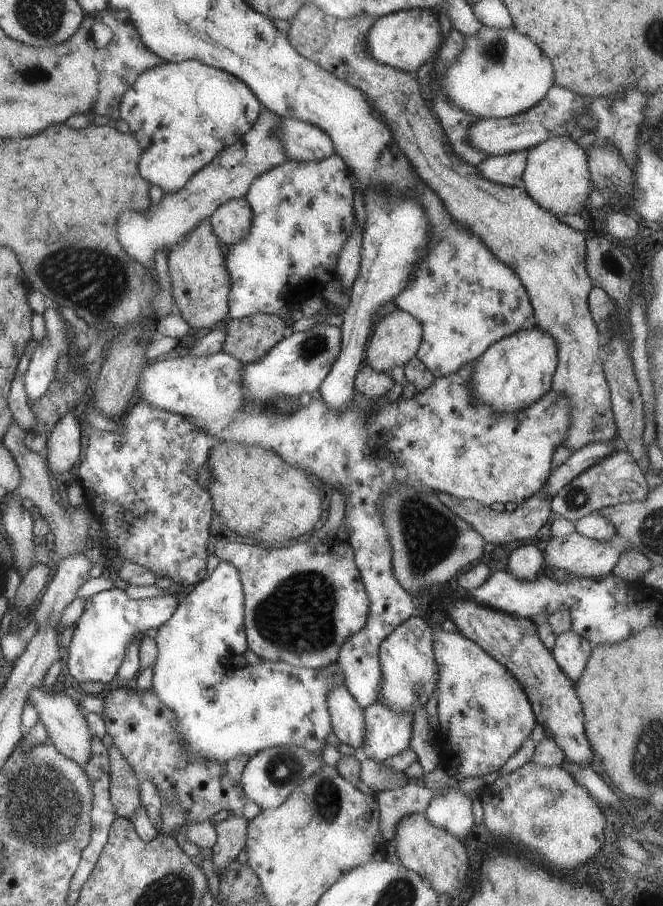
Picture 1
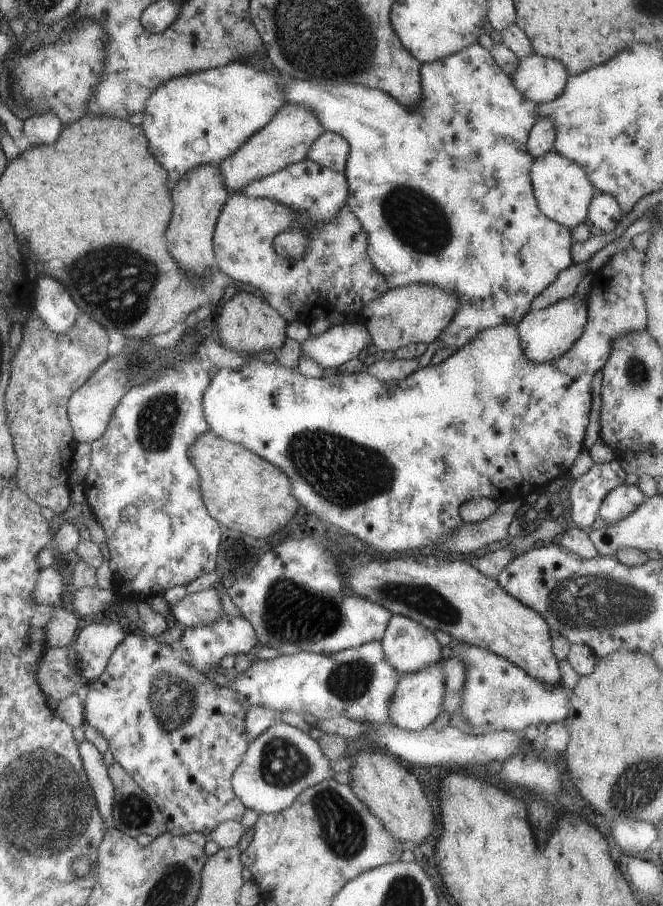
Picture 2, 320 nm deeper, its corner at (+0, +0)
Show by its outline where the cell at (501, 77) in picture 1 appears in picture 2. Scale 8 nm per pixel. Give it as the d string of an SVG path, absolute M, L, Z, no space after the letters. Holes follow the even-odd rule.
M533 52L518 58L516 71L509 78L526 99L540 105L561 94L568 76L568 70L557 59Z

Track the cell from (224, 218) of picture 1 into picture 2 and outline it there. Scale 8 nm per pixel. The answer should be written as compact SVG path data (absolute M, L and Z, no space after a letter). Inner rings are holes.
M229 194L212 232L215 268L230 279L257 288L261 298L288 323L299 320L309 325L316 318L325 318L331 325L359 321L362 306L389 288L373 268L366 251L366 234L357 217L343 205L329 222L308 230L305 252L292 262L274 251L272 240L279 233L289 232L297 218L295 211L273 199Z

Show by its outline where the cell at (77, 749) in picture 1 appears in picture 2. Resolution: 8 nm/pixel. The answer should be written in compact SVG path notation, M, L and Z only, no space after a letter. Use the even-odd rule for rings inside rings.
M89 741L81 742L78 751L99 814L107 824L110 824L114 786L108 775L108 766L103 763L102 754Z

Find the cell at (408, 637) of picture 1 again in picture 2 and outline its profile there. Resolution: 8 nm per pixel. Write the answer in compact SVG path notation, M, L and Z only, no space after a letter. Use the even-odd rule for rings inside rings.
M391 615L380 640L385 660L400 674L441 660L442 646L433 633L413 619Z

